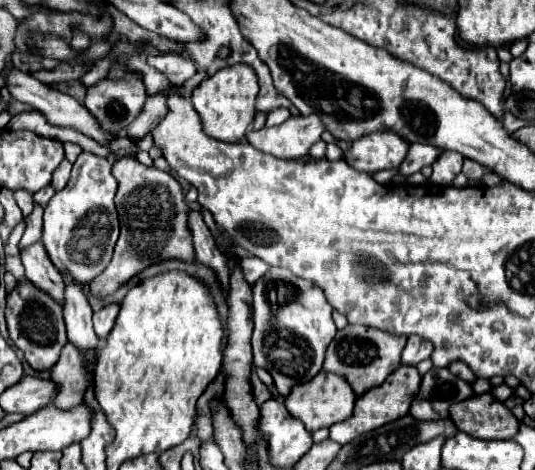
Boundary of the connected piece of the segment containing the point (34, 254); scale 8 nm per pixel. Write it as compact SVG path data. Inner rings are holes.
M37 242L25 248L21 252L21 260L23 260L25 276L29 278L29 282L33 282L45 294L51 294L51 298L55 298L55 302L61 302L63 306L63 278L57 272L57 268L51 264L51 260L47 258L43 244Z

